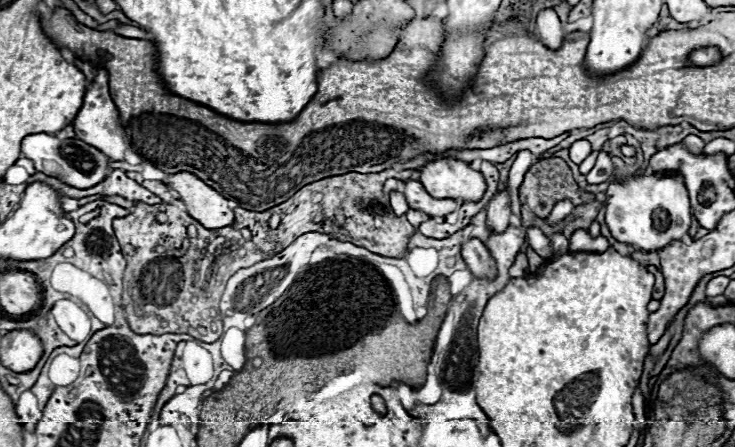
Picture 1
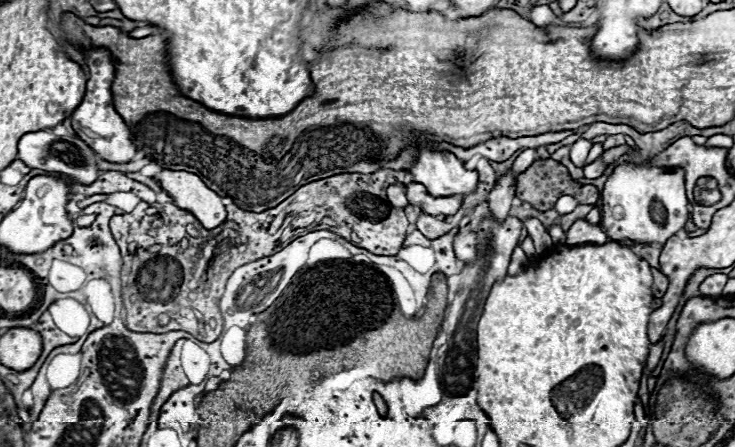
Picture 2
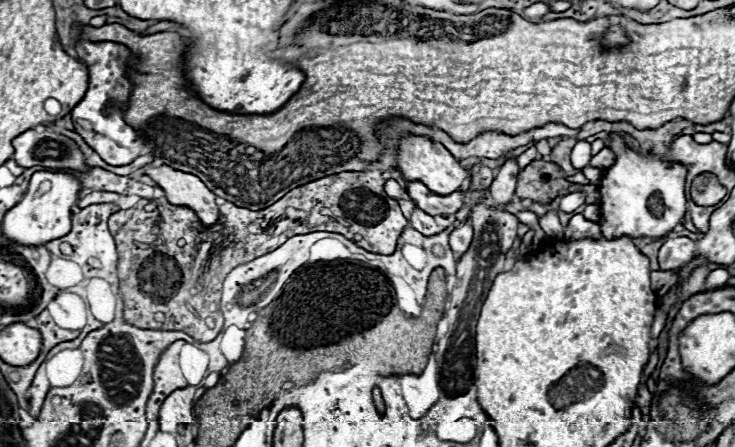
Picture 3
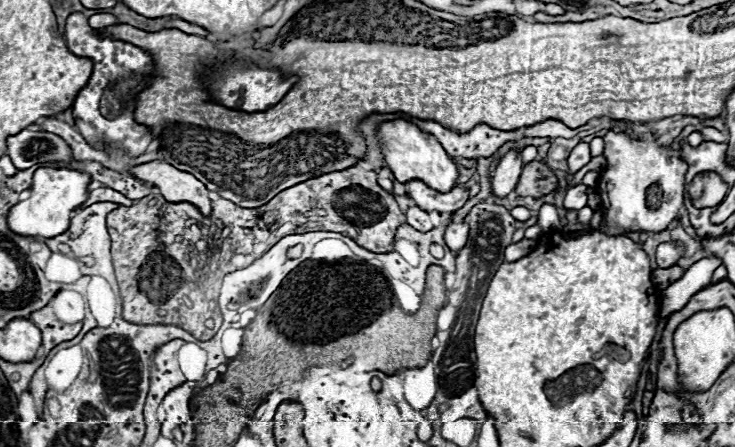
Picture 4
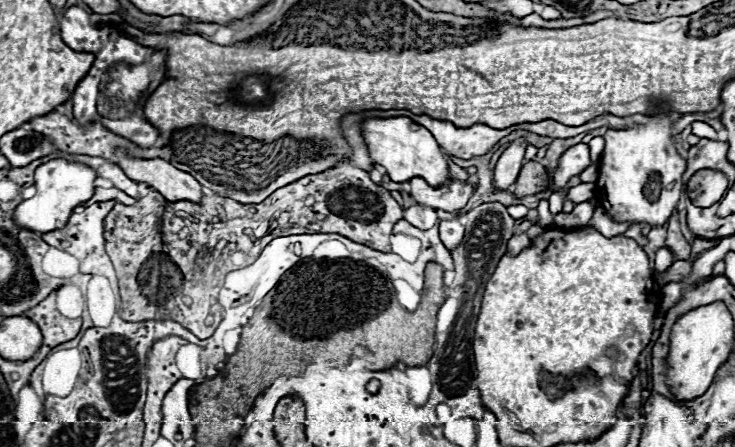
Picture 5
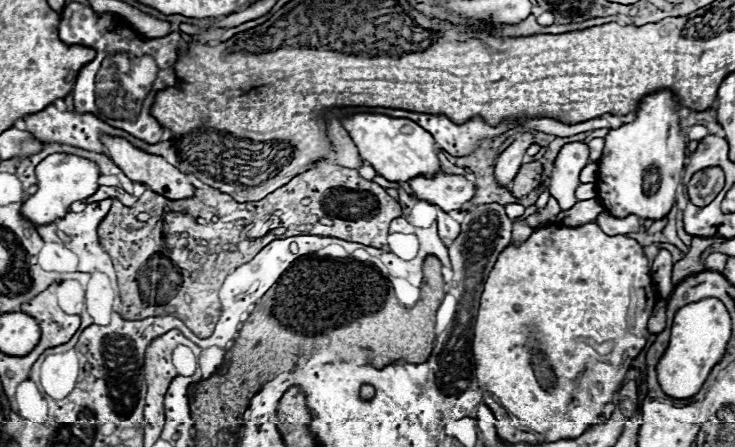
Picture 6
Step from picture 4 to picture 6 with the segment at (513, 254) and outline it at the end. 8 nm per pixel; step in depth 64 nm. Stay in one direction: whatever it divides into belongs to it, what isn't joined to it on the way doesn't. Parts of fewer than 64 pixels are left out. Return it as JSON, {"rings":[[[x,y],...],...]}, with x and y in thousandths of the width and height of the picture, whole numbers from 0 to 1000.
{"rings":[[[702,497],[699,501],[699,515],[697,515],[697,541],[699,546],[710,546],[718,537],[718,528],[724,523],[724,510],[716,506],[713,497]]]}

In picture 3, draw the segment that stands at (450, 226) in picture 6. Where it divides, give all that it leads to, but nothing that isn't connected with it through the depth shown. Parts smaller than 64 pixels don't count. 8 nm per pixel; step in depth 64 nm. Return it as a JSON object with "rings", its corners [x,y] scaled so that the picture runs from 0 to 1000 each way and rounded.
{"rings":[[[629,501],[612,523],[612,555],[620,564],[623,577],[629,577],[637,564],[637,555],[642,546],[642,528],[645,528],[645,519],[642,519],[639,501]]]}

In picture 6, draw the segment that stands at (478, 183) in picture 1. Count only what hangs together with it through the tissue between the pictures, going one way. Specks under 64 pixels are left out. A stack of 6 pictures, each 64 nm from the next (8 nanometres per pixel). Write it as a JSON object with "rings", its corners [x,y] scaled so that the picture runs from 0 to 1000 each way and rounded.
{"rings":[[[479,255],[465,268],[476,295],[493,358],[531,407],[552,407],[563,394],[593,394],[601,385],[596,331],[585,295],[555,264],[533,264],[520,255]]]}

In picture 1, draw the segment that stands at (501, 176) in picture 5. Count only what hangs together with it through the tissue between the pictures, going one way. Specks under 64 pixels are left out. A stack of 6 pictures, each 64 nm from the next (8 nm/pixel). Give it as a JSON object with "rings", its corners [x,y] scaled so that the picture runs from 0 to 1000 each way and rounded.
{"rings":[[[691,425],[678,430],[667,447],[661,470],[664,470],[664,492],[661,492],[664,515],[675,519],[675,523],[683,523],[691,510],[691,492],[694,492],[694,438],[691,438]]]}

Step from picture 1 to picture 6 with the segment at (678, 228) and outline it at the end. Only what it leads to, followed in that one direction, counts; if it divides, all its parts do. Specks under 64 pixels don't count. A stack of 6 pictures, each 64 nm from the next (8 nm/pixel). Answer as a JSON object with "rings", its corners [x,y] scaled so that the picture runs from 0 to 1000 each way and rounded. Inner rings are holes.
{"rings":[[[898,201],[893,210],[884,210],[873,219],[868,242],[868,264],[857,277],[849,277],[844,286],[833,286],[824,304],[824,331],[816,353],[816,380],[814,380],[814,443],[819,461],[838,488],[852,488],[857,479],[873,488],[873,492],[901,492],[917,447],[920,447],[920,421],[928,403],[931,385],[931,295],[925,291],[925,264],[922,264],[922,224],[914,206]],[[882,389],[895,394],[895,425],[893,434],[876,430],[876,398]]]}

